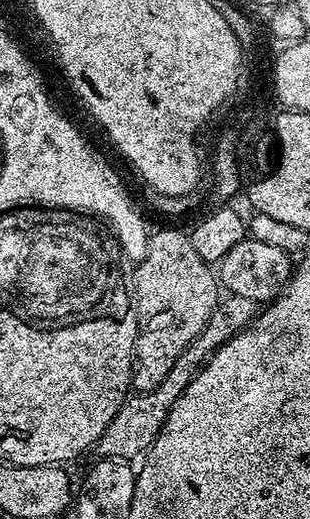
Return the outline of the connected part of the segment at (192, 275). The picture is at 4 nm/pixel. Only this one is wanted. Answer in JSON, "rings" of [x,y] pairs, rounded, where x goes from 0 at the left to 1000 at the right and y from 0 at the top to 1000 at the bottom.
{"rings":[[[503,443],[481,453],[474,493],[439,507],[435,588],[442,592],[442,680],[429,701],[432,753],[497,751],[539,732],[565,694],[655,640],[706,580],[706,536],[690,514],[629,486],[606,449]]]}

